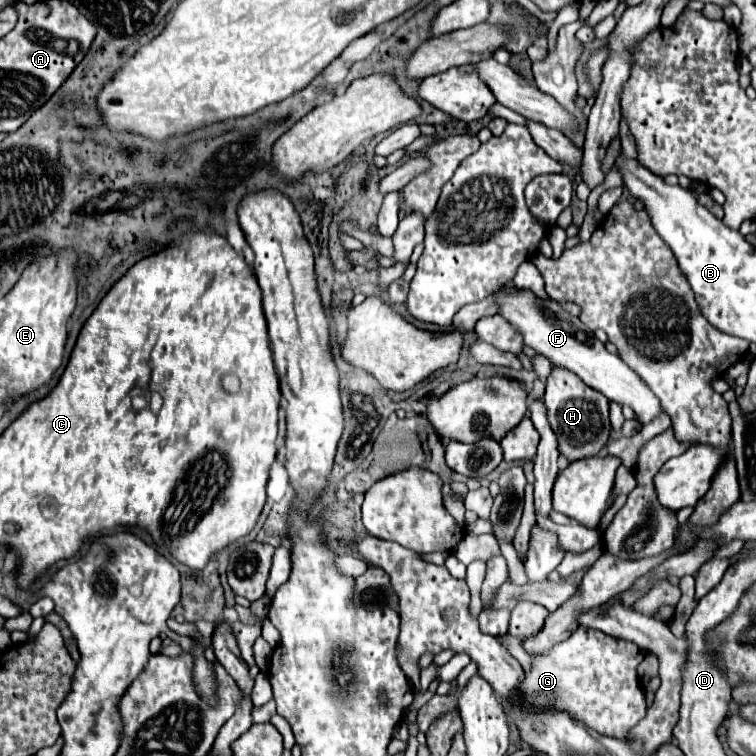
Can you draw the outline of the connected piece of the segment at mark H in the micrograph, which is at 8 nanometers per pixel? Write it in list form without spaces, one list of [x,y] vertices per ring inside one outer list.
[[[553,368],[545,380],[545,406],[549,408],[549,424],[559,440],[559,452],[571,462],[597,454],[609,438],[609,400],[601,392],[589,388],[579,376],[563,368]]]

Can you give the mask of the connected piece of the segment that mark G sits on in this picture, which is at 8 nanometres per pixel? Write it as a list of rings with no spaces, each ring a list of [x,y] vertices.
[[[579,626],[567,640],[549,652],[533,656],[531,668],[519,682],[519,698],[507,706],[509,718],[517,720],[529,712],[569,712],[573,720],[609,738],[623,738],[647,712],[643,686],[639,688],[637,666],[645,650],[633,642],[617,640],[593,628]]]

